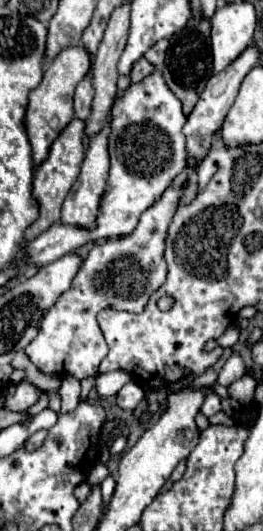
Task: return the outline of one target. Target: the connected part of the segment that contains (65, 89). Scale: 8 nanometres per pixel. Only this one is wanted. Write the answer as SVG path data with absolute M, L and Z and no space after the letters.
M81 46L61 50L59 56L45 68L41 84L35 90L31 90L27 112L25 112L25 130L27 130L27 136L29 136L35 166L39 166L49 156L51 144L55 142L59 132L73 120L71 94L75 92L75 86L89 72L89 66L91 66L89 64L89 54Z

